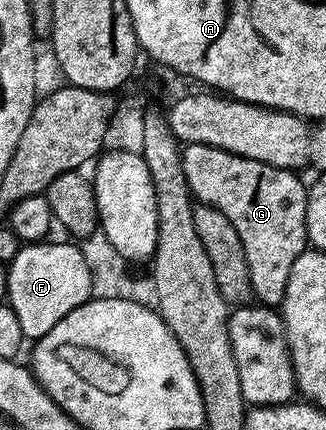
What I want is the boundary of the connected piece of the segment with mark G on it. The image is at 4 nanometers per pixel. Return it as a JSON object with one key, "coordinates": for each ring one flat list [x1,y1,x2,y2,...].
{"coordinates":[[240,155,233,165,229,163,229,169,231,171,219,171,219,175,207,175,183,165,183,175,190,192,196,198,199,196,200,202,223,212,225,219,233,223,237,235,241,235,241,247,245,247,245,259,249,263,252,294,264,306,278,306,285,295,293,263,297,263,309,245,307,189,292,170,279,169,250,155]]}

